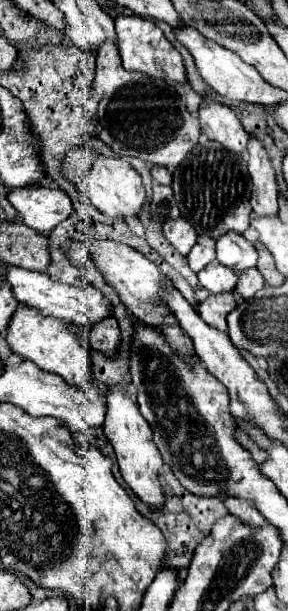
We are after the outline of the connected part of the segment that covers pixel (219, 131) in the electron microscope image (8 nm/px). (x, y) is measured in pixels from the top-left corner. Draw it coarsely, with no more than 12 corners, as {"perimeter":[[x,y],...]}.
{"perimeter":[[218,102],[200,106],[202,132],[236,154],[248,148],[248,132]]}

